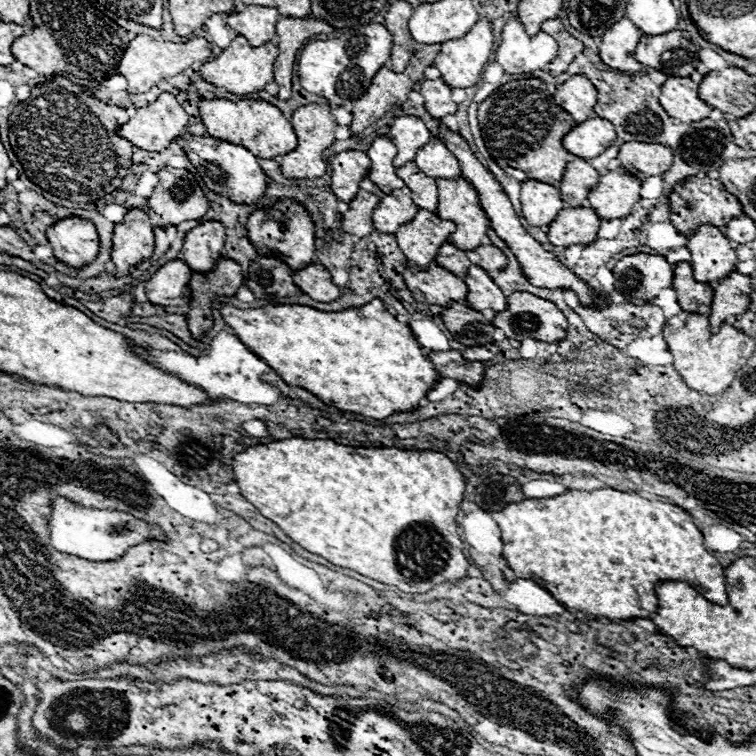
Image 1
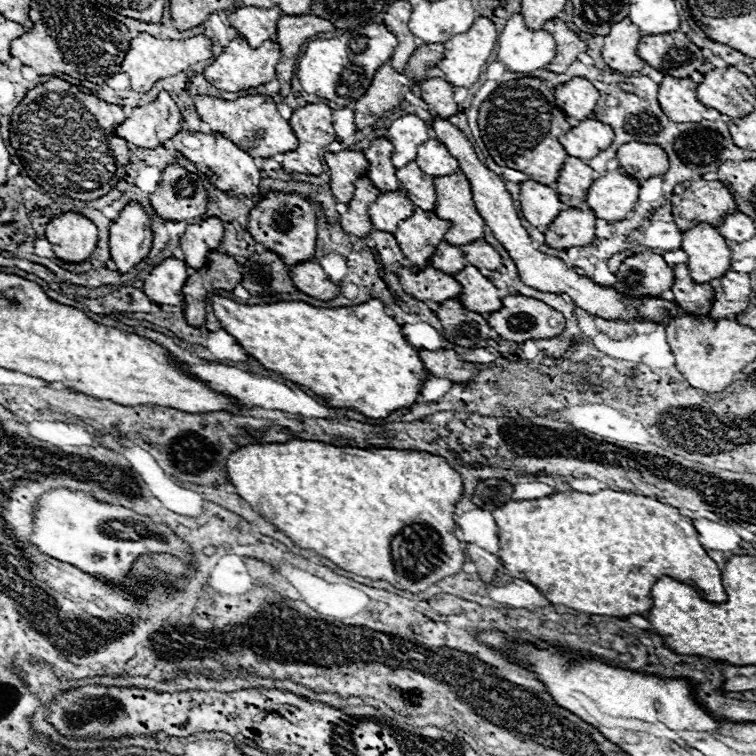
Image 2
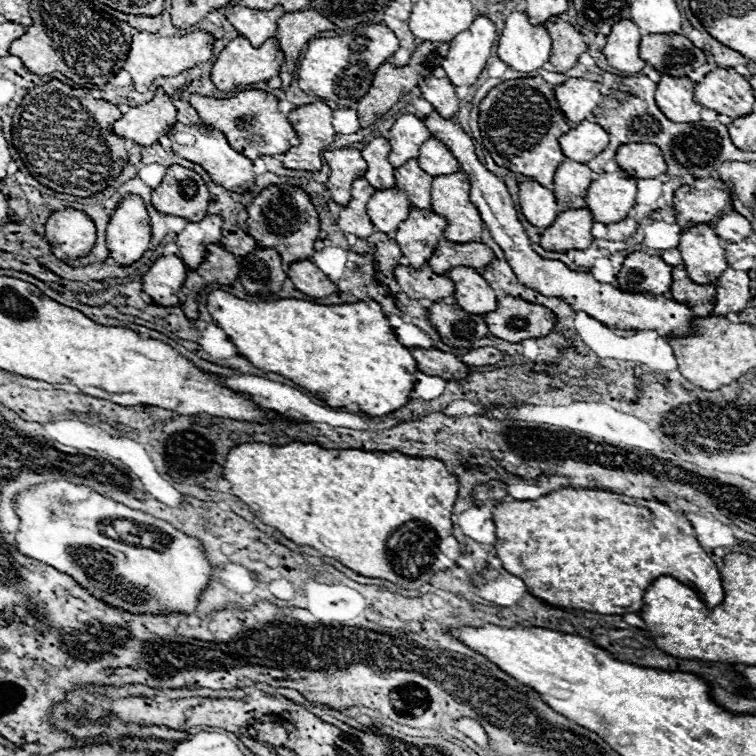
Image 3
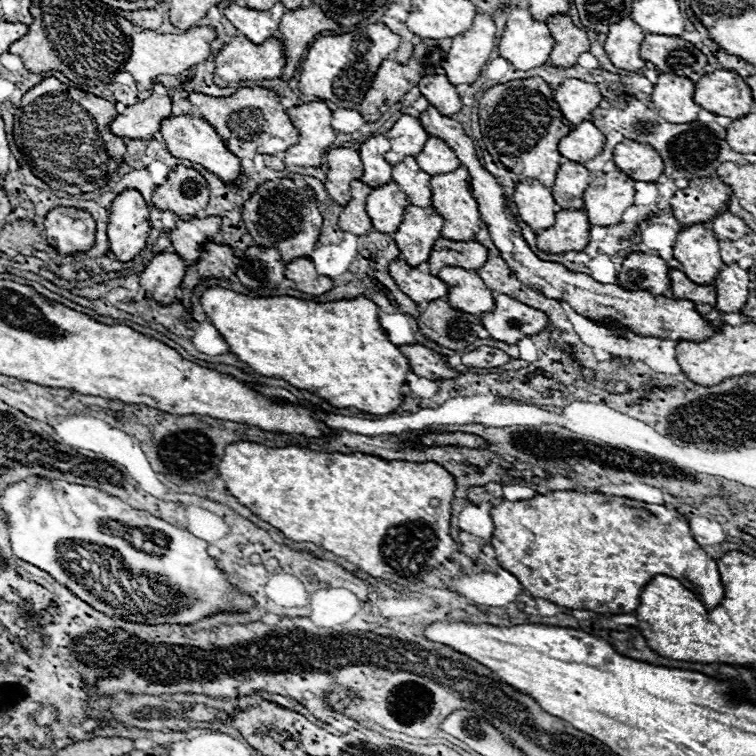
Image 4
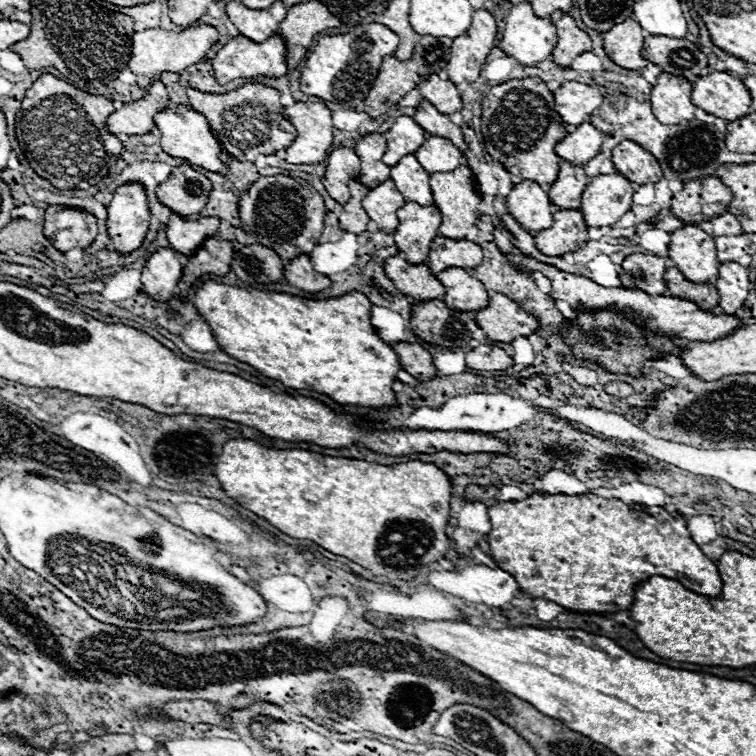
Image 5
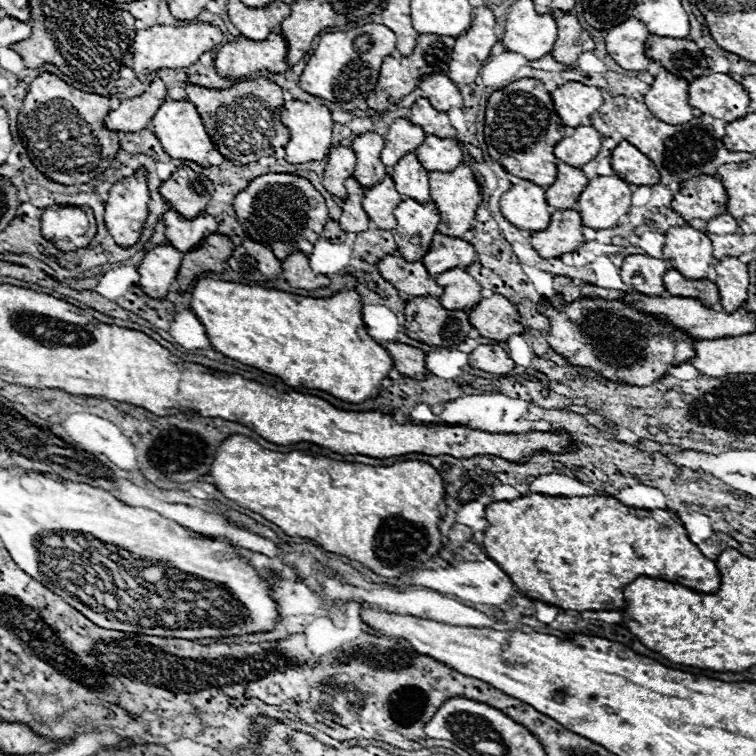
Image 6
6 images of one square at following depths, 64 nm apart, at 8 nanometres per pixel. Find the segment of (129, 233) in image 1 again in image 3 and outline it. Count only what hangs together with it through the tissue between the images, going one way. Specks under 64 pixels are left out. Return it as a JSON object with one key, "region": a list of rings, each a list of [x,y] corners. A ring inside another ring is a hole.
{"region":[[[128,194],[116,206],[108,230],[108,250],[116,264],[130,266],[150,246],[150,218],[146,204],[138,194]]]}

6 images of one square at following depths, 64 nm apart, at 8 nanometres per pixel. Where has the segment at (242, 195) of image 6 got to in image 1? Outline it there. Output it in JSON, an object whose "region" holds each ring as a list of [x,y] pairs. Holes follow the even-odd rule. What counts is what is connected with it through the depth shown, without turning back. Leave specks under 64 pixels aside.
{"region":[[[282,198],[272,208],[260,208],[252,212],[252,216],[246,222],[246,228],[252,244],[258,250],[262,250],[264,254],[278,256],[292,270],[304,268],[304,264],[310,264],[314,258],[316,228],[312,224],[312,216],[308,216],[308,210],[292,198]]]}

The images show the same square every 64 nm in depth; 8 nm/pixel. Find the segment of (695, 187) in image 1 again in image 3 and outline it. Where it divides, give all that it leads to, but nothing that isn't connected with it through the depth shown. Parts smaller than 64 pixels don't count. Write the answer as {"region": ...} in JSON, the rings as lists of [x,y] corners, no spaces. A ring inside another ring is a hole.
{"region":[[[704,178],[690,186],[680,186],[672,200],[680,228],[692,228],[700,222],[714,224],[720,216],[732,212],[730,188],[722,180]]]}

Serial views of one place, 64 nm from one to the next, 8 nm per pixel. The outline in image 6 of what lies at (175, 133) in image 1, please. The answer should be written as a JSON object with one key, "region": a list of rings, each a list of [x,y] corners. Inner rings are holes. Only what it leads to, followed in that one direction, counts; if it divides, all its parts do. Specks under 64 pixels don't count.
{"region":[[[156,76],[152,78],[144,94],[120,100],[120,106],[108,112],[108,116],[104,116],[104,124],[114,132],[138,132],[150,128],[150,120],[164,100],[166,86]]]}

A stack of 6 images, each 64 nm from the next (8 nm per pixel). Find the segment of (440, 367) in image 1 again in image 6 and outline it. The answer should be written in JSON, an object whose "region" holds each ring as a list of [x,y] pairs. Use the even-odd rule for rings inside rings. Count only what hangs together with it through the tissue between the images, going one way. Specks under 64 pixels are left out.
{"region":[[[388,342],[382,346],[392,356],[394,368],[398,372],[402,372],[406,378],[412,378],[412,380],[424,380],[426,378],[426,372],[428,372],[424,366],[426,354],[422,350],[412,348],[408,344],[398,344],[398,342]]]}

